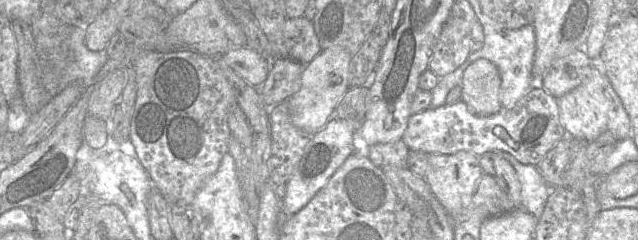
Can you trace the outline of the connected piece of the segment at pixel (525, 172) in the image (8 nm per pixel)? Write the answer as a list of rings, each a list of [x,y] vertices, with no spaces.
[[[504,151],[493,152],[499,153],[506,159],[517,173],[521,184],[521,203],[519,208],[538,219],[543,212],[552,187],[545,182],[537,166],[523,164]]]

